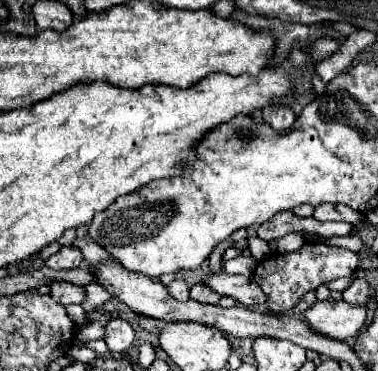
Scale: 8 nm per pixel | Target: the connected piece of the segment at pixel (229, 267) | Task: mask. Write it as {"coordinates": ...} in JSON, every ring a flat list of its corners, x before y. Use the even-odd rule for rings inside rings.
{"coordinates":[[239,255,235,259,229,259,225,263,225,271,231,273,231,275,235,273,235,275,251,277,255,273,255,267,257,267,257,259,255,257,243,257,243,255]]}

